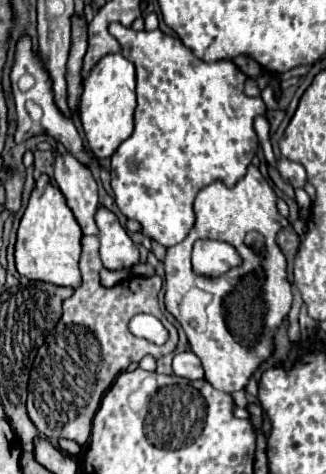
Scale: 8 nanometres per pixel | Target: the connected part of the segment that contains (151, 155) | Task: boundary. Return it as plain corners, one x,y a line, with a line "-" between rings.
120,23
110,25
110,33
120,43
120,53
136,67
136,97
138,107
134,113
134,133
112,155
112,191
118,209
142,225
142,233
150,239
172,247
180,243
194,225
192,203
200,189
216,180
233,187
244,177
252,161
258,135
254,131
254,117
264,113
260,97
250,99
244,95
244,75
232,61
206,63
200,61
180,39
156,31
134,31

